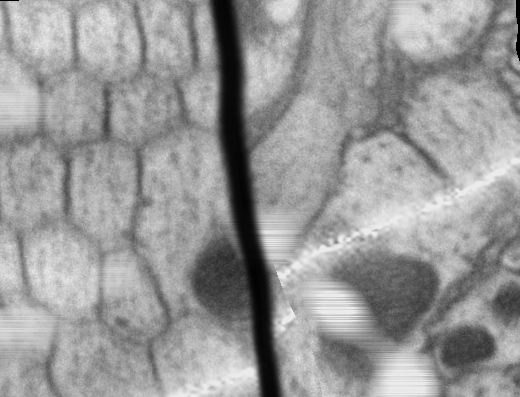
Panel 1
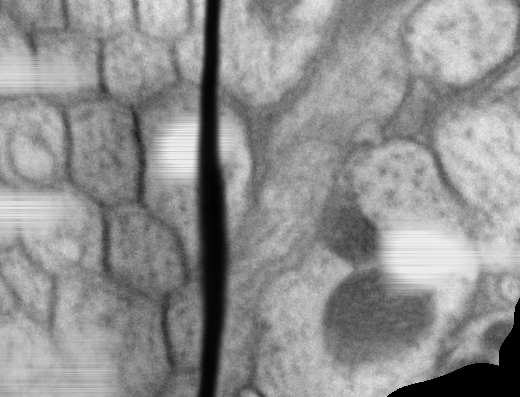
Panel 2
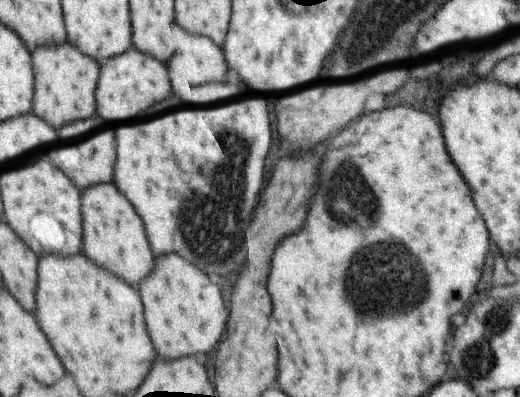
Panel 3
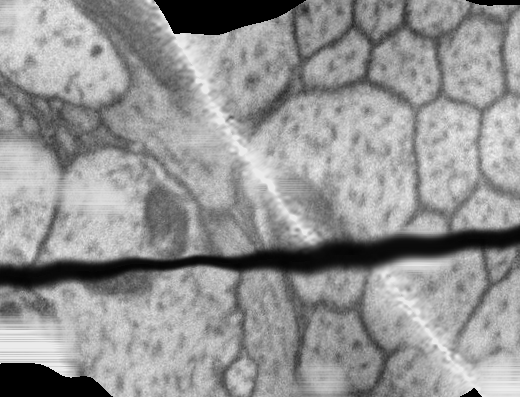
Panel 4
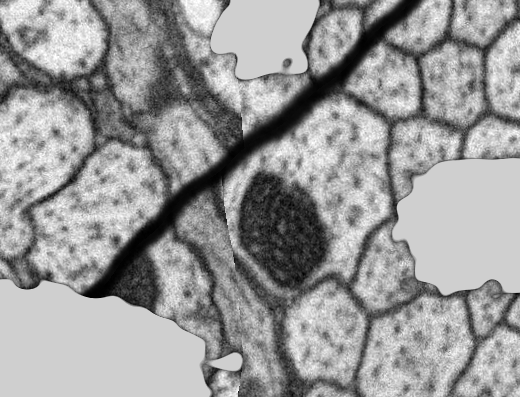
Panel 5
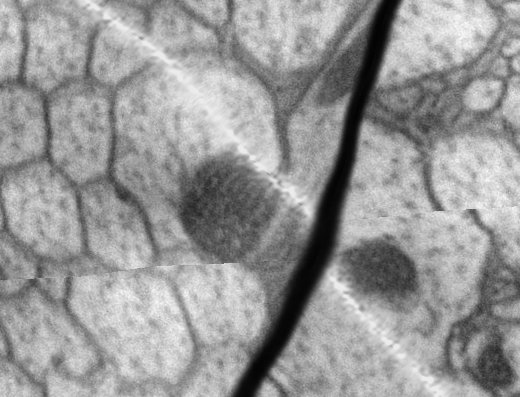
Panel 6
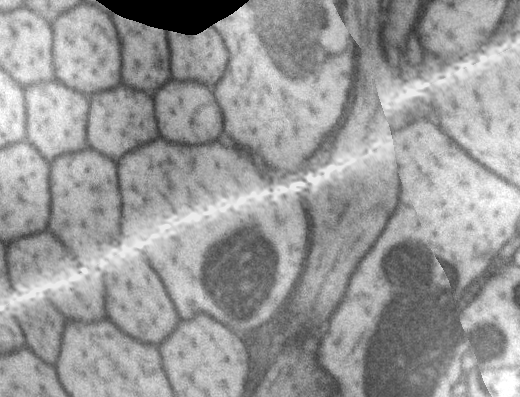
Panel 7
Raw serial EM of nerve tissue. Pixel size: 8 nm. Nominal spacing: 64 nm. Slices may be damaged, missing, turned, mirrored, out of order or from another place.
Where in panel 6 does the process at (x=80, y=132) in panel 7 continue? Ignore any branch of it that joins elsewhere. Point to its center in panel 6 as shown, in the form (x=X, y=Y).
(x=60, y=40)

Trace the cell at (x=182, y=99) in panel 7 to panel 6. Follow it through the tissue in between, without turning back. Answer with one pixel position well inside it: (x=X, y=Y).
(x=171, y=26)

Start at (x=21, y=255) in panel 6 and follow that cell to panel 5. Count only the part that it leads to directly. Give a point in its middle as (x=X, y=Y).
(x=485, y=302)

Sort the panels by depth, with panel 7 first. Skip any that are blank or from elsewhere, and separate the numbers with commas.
7, 1, 5, 2, 3, 4, 6

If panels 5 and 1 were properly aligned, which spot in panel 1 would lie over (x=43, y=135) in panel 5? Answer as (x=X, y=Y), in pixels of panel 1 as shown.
(x=462, y=123)

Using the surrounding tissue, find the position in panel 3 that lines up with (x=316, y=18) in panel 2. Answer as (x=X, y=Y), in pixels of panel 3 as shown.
(x=335, y=17)

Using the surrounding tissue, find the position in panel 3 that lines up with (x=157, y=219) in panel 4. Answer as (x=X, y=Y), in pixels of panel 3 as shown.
(x=349, y=178)

